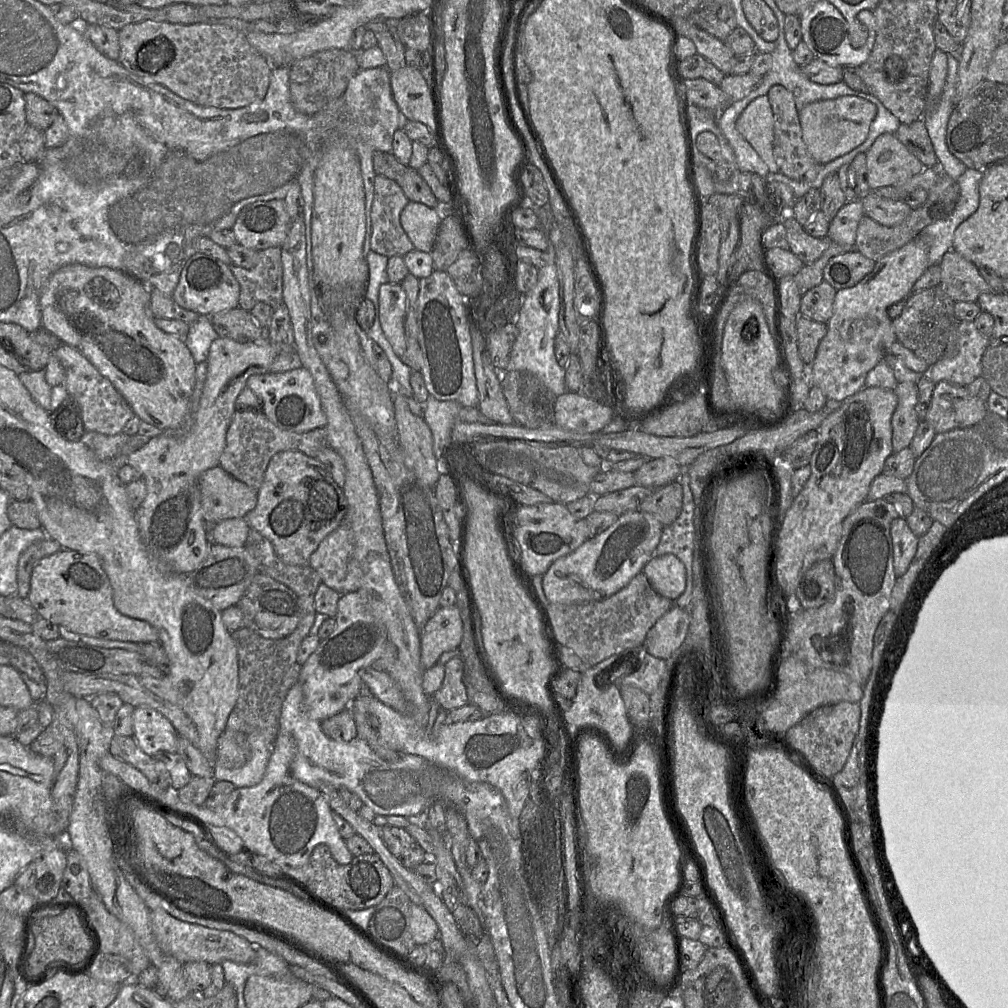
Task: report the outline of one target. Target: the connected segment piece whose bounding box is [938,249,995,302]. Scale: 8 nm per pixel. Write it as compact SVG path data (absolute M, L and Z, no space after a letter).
M952 249L943 255L938 265L941 269L939 287L955 302L977 302L980 294L995 292L976 265Z

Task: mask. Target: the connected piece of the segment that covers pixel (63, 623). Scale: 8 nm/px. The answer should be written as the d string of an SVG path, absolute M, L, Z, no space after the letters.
M62 549L40 559L32 569L27 600L39 618L78 635L135 644L159 643L158 631L153 626L116 610L109 579L94 555Z

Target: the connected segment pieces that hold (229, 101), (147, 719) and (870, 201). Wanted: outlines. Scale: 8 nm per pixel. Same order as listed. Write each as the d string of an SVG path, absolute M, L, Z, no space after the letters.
M145 20L120 29L118 40L118 62L127 71L147 83L160 85L198 106L237 109L263 99L267 93L272 66L251 46L243 32L229 26Z
M139 706L133 710L133 732L139 747L149 756L159 752L177 753L179 735L172 723L157 710L148 706Z
M871 191L860 201L864 214L886 227L900 224L912 211L904 200L885 198L876 194L875 191Z

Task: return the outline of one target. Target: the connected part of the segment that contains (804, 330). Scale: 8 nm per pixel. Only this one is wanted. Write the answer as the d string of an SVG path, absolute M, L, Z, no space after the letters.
M798 315L796 332L799 355L804 364L809 367L814 361L820 341L827 333L827 323L816 322Z

